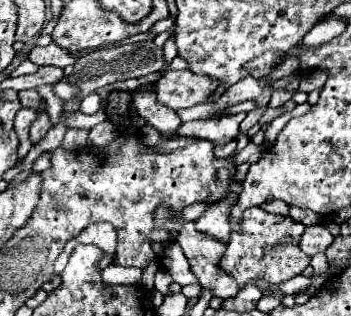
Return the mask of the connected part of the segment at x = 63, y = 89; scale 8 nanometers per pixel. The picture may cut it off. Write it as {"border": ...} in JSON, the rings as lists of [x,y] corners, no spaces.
{"border":[[[61,79],[59,83],[53,85],[53,93],[61,99],[61,101],[77,101],[79,99],[79,89],[73,87],[71,83],[67,83],[67,79]]]}

